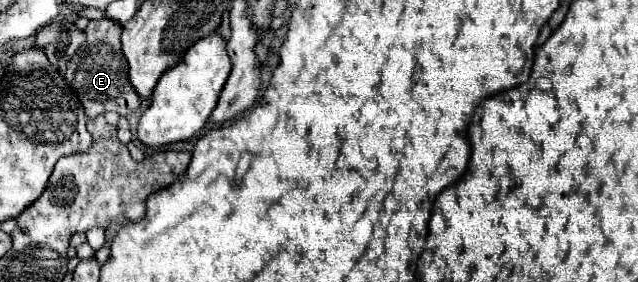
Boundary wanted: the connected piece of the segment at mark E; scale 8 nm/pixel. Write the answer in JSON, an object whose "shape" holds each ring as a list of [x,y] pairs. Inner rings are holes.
{"shape":[[[111,19],[89,21],[89,25],[85,27],[85,45],[75,51],[75,55],[67,65],[65,81],[79,97],[85,115],[89,119],[95,119],[99,113],[107,111],[117,111],[119,115],[127,115],[141,105],[141,99],[127,77],[127,63],[121,53],[119,35],[121,27]]]}

